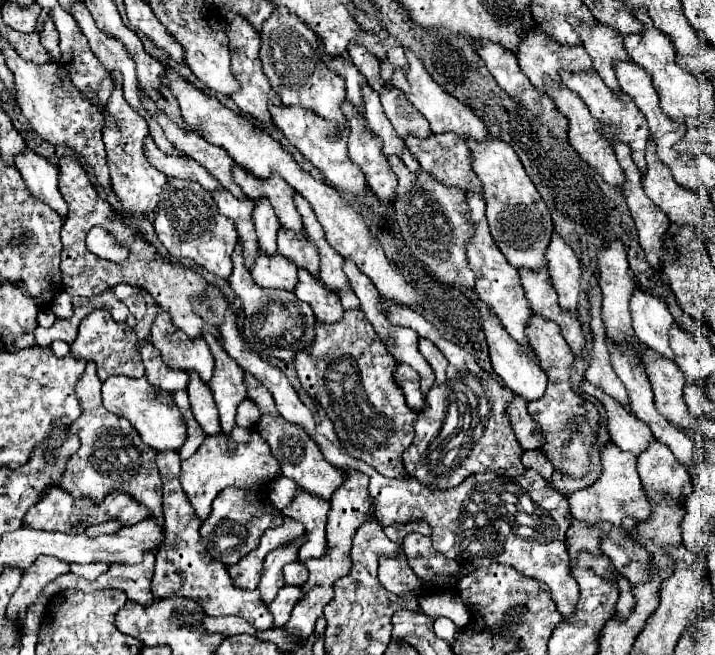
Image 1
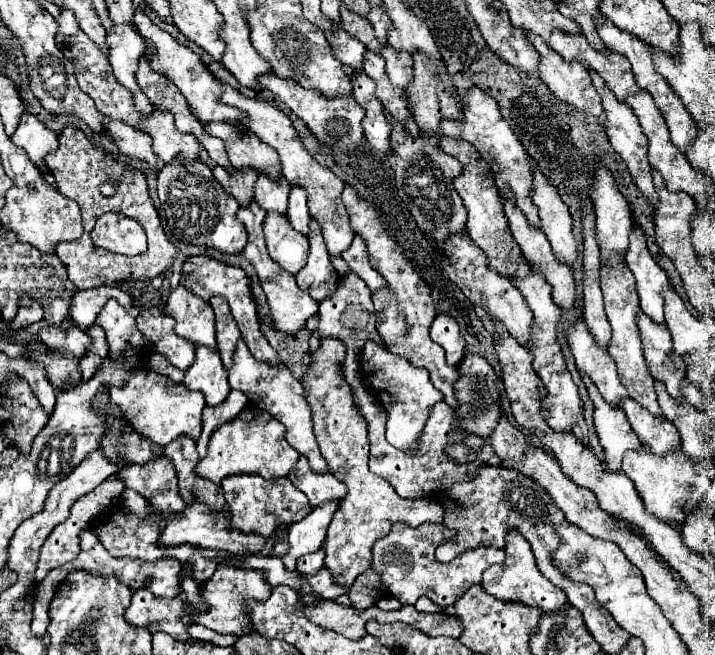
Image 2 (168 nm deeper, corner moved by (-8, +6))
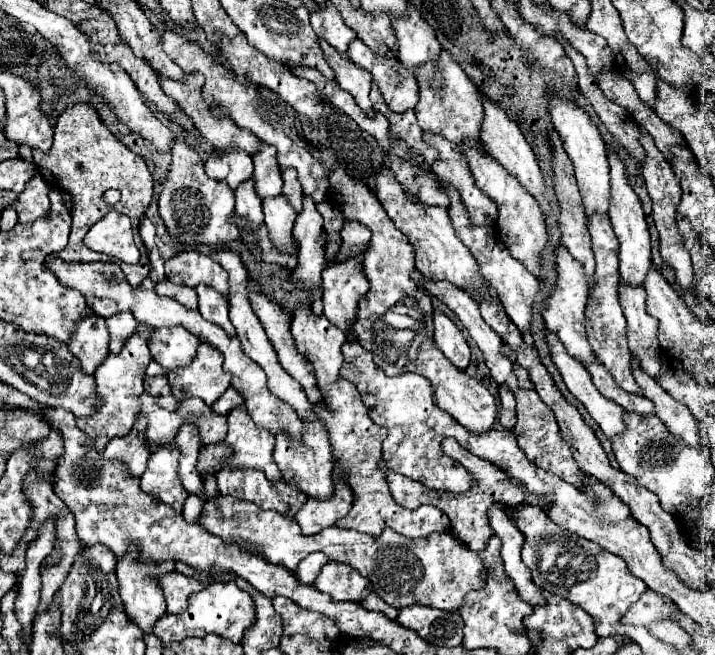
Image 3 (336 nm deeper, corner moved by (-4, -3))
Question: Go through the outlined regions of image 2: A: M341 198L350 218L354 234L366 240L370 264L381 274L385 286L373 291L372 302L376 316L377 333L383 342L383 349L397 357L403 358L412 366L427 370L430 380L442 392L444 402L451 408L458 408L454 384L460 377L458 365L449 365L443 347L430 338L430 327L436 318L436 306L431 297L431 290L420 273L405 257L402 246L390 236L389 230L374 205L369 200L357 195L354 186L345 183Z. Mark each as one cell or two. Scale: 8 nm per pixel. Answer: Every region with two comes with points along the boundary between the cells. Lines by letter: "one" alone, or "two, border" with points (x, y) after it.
A: one

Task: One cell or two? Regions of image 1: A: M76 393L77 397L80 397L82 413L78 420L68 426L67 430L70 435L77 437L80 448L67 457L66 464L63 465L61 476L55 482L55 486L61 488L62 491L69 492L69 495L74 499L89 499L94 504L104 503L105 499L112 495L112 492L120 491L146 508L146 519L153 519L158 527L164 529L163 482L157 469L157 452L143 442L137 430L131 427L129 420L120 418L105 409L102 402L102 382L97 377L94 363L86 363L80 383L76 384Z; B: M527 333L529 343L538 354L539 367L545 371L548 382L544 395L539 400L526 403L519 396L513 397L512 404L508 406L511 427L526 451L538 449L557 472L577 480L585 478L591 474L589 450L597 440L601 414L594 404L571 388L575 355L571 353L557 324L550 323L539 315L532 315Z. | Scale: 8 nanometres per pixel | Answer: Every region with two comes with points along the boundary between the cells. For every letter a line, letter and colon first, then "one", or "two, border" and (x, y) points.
A: one
B: two, border (528, 403), (527, 413), (540, 429), (542, 442), (538, 449)

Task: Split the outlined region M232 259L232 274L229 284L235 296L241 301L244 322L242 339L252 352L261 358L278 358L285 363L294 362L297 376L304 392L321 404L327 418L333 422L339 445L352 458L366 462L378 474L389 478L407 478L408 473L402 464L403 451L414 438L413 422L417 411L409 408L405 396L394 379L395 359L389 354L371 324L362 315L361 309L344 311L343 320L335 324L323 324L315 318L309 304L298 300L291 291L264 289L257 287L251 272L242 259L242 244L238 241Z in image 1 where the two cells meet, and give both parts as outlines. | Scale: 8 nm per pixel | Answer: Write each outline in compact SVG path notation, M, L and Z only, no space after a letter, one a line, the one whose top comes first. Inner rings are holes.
M238 241L232 259L232 274L229 284L235 296L241 301L244 322L242 339L252 352L261 358L278 358L285 363L294 362L299 353L308 351L314 341L314 328L318 322L309 304L298 300L291 291L280 289L264 289L257 287L251 272L242 259L242 244Z
M353 309L344 311L343 320L340 323L335 324L323 324L322 322L316 323L316 328L314 328L314 341L313 344L308 348L308 351L303 351L298 354L296 360L294 361L294 366L296 368L297 376L300 381L301 387L304 392L310 396L313 400L317 400L321 404L321 408L325 411L327 418L333 422L335 426L334 431L337 434L339 445L341 448L347 452L352 458L366 462L372 468L377 470L378 474L389 478L407 478L408 473L402 464L402 454L403 451L411 445L414 438L414 428L413 422L417 418L417 411L409 408L405 396L401 391L400 387L396 384L394 379L394 369L396 368L395 359L389 354L387 348L383 345L376 332L373 331L371 324L366 320L365 315L362 315L361 309Z

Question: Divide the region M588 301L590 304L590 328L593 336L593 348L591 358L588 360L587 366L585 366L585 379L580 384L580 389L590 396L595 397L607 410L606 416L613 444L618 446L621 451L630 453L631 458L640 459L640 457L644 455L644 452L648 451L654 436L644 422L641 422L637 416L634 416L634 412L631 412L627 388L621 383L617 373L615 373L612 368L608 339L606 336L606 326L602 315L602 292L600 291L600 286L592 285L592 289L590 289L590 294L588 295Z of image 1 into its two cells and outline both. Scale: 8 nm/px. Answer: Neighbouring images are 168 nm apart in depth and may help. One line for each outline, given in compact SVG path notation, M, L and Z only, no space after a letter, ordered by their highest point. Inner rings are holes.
M592 285L588 295L591 315L592 332L592 353L588 360L585 379L593 386L597 386L601 391L608 394L622 407L630 407L629 394L627 388L619 380L611 364L608 339L606 336L606 326L602 315L602 292L600 286Z
M586 379L580 385L582 391L595 397L607 410L609 433L613 444L621 451L630 453L631 458L640 459L644 452L648 451L654 439L649 428L634 416L630 407L622 407L617 400L590 384Z

